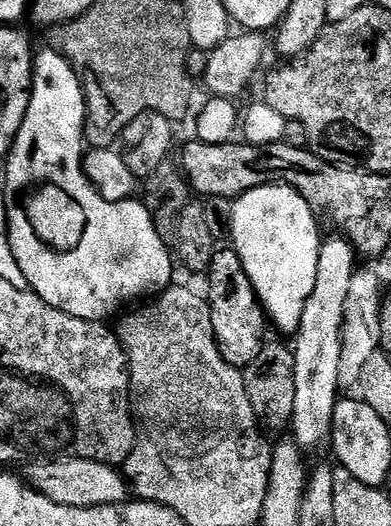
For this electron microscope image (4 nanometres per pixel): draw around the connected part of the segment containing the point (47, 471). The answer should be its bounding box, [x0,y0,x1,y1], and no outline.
[24,459,128,507]

